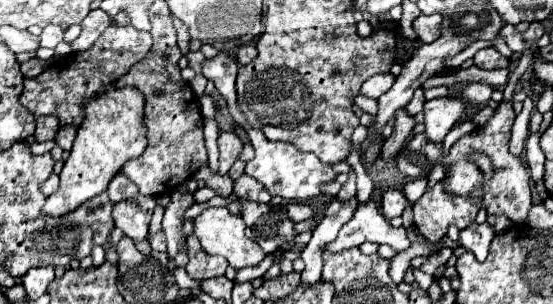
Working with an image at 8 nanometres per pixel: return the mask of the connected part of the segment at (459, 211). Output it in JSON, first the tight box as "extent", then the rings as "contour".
{"extent":[413,182,481,242],"contour":[[[439,182],[413,204],[415,226],[431,242],[435,242],[447,234],[447,228],[451,224],[457,228],[467,228],[471,222],[475,222],[479,208],[481,206],[477,200],[461,200],[459,196],[455,198],[445,194]]]}

